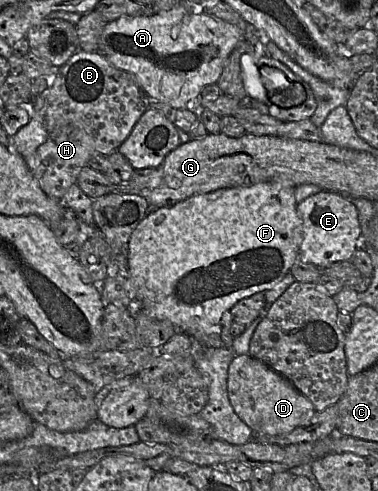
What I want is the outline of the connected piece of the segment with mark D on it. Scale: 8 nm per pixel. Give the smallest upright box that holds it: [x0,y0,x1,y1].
[228,355,316,438]

